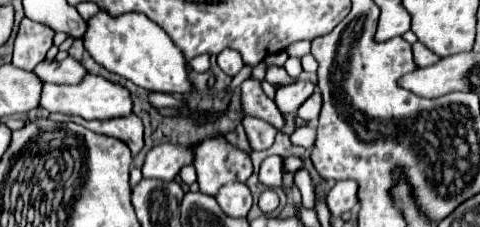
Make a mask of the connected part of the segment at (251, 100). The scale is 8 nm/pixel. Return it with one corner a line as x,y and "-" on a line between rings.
249,78
241,84
241,108
245,114
257,116
257,118
269,122
271,126
275,126
277,130
281,130
285,124
283,114
277,110
275,102
263,94
261,82
257,82
257,80

